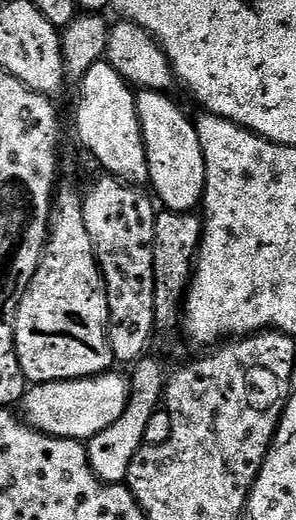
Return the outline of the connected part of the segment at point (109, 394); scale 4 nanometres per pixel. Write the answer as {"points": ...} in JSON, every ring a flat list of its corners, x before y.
{"points":[[103,373,88,379,65,379,55,383,36,383,27,390,21,404,26,410,24,419,35,431,55,435,57,439,89,441,108,425,112,425,124,413,130,400,130,384,127,376]]}

